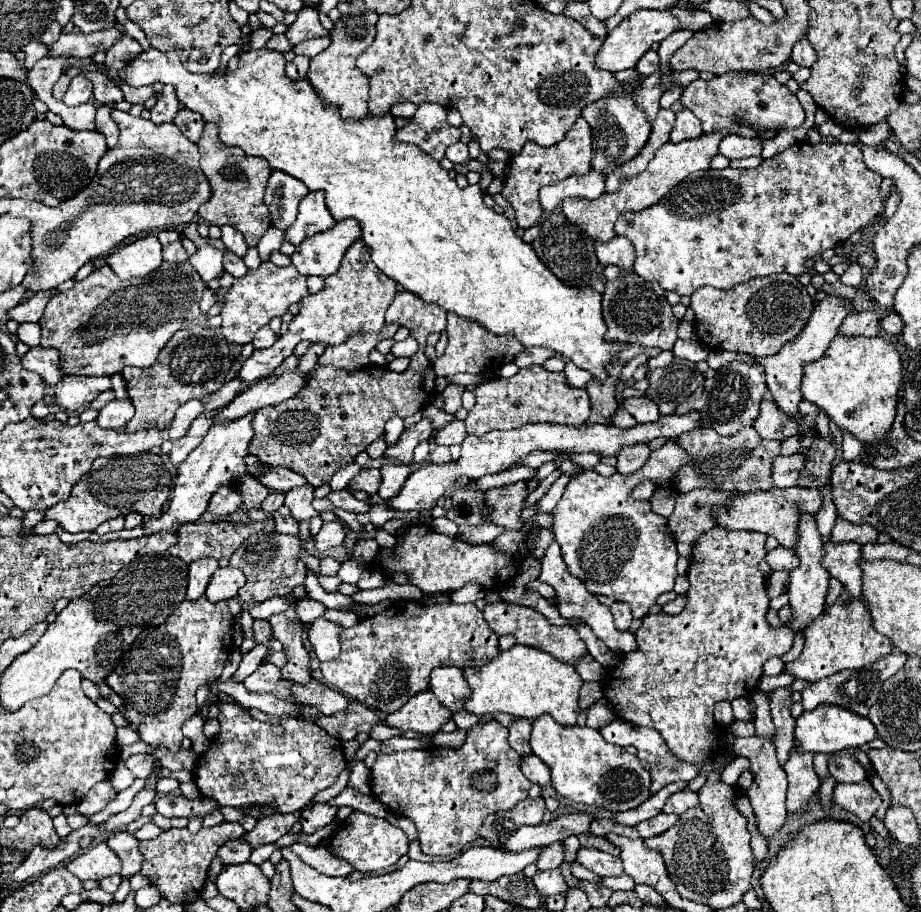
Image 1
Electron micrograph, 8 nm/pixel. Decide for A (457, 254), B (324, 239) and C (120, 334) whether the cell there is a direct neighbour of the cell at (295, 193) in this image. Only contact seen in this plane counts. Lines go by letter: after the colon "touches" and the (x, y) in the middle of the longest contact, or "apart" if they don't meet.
A: touches (296, 178)
B: apart
C: apart

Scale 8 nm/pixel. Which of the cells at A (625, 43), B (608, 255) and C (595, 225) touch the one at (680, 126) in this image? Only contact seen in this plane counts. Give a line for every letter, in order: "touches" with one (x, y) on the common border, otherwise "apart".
A: apart
B: apart
C: touches (686, 139)

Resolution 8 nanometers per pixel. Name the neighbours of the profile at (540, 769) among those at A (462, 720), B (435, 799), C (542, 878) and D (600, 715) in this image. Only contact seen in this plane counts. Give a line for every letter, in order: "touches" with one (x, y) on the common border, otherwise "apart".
A: apart
B: touches (523, 773)
C: apart
D: apart

